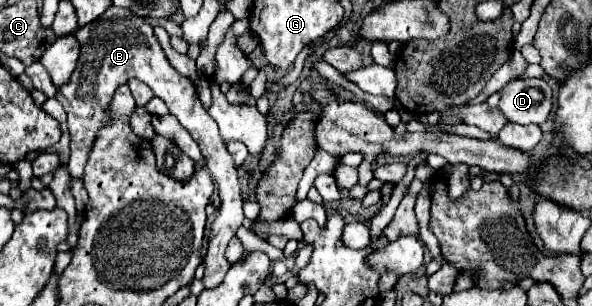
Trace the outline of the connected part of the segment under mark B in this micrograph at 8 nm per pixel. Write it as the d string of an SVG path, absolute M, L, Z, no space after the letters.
M126 16L124 18L98 18L82 28L78 28L78 32L74 32L74 36L80 42L78 66L76 66L70 82L64 84L64 88L60 88L56 94L56 100L62 104L62 108L68 114L68 130L72 136L72 140L70 140L72 152L70 152L70 160L66 164L70 174L74 178L82 178L84 164L86 164L88 152L92 148L92 140L96 138L96 130L100 126L104 126L104 122L108 120L104 110L108 108L108 102L112 100L114 90L120 84L128 82L130 78L138 78L138 80L146 82L150 86L150 90L154 92L154 96L158 96L166 102L170 114L176 116L180 120L180 124L190 132L190 136L198 142L198 146L204 154L204 160L206 160L206 168L218 186L222 204L218 208L218 214L216 214L210 234L208 234L208 250L204 256L206 272L202 278L202 284L206 288L216 288L224 280L224 276L230 268L230 262L224 258L224 250L244 220L238 172L236 172L232 156L226 150L226 144L222 142L222 138L218 134L216 122L202 108L202 104L196 96L194 84L188 78L180 76L170 66L158 38L152 32L152 26L146 24L142 18L126 18Z

